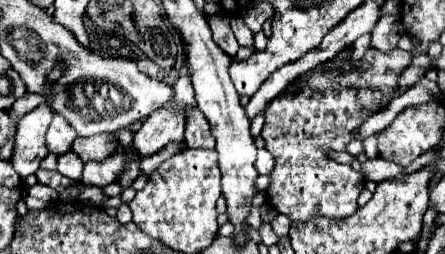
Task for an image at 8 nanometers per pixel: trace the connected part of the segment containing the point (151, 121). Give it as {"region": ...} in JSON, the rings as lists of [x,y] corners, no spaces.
{"region":[[[166,106],[166,110],[156,110],[146,118],[142,128],[134,134],[132,144],[136,152],[146,158],[162,150],[166,144],[180,140],[184,140],[184,114],[176,114]]]}

